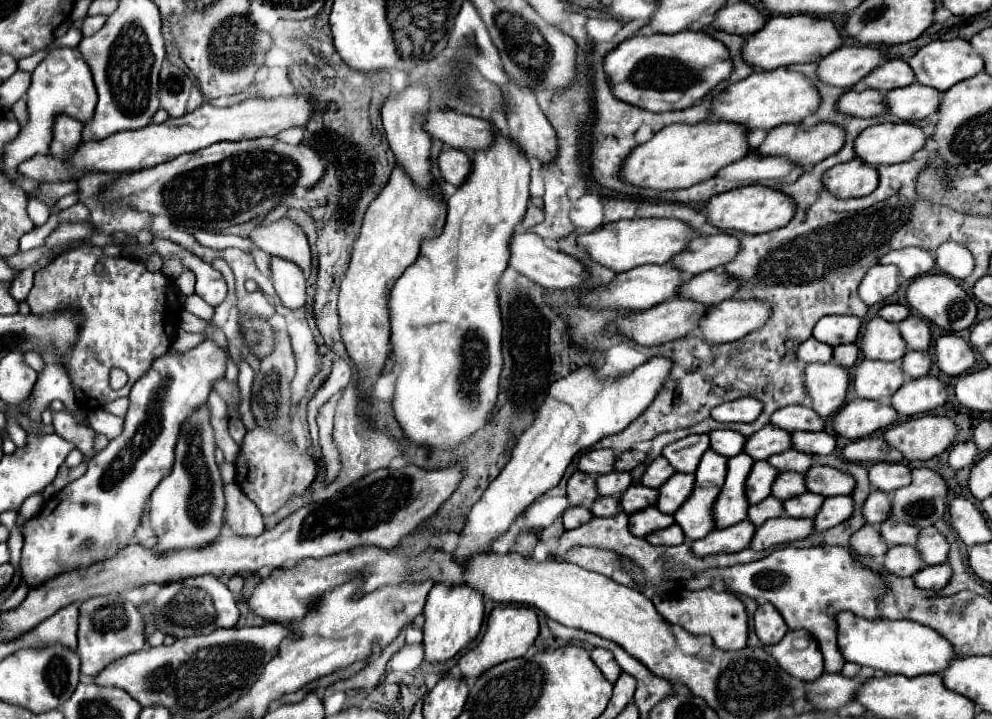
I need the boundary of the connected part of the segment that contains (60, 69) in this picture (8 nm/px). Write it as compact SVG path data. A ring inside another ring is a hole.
M54 48L32 72L32 82L26 92L28 96L28 124L18 132L14 140L10 140L2 150L2 174L18 184L24 192L40 192L40 182L30 180L18 172L18 166L24 160L30 160L36 154L48 154L52 142L54 120L60 114L72 116L82 124L88 122L96 108L96 88L92 82L90 68L78 48Z

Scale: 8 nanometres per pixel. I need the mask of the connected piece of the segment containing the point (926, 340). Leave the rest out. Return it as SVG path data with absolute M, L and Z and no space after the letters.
M910 314L900 324L900 334L906 342L906 350L928 350L930 346L930 326L916 314Z

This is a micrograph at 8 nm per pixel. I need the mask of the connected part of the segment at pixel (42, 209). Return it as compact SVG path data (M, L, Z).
M32 196L32 198L28 198L28 216L30 216L30 220L36 226L40 226L40 224L44 224L48 220L50 210L48 210L48 206L42 200L38 200L38 198Z

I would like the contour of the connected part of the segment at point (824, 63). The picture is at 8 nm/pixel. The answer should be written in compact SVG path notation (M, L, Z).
M844 46L818 62L816 76L820 82L838 88L852 88L860 82L884 56L870 46Z

